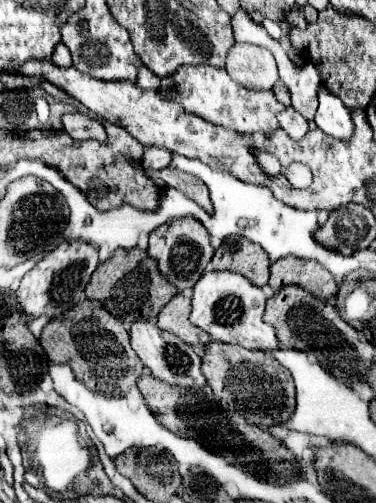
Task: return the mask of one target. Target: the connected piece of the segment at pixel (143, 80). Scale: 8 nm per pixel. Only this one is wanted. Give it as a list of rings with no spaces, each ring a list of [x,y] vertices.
[[[142,67],[136,85],[142,87],[142,89],[158,89],[160,87],[160,79],[154,73],[150,73],[146,67]]]

